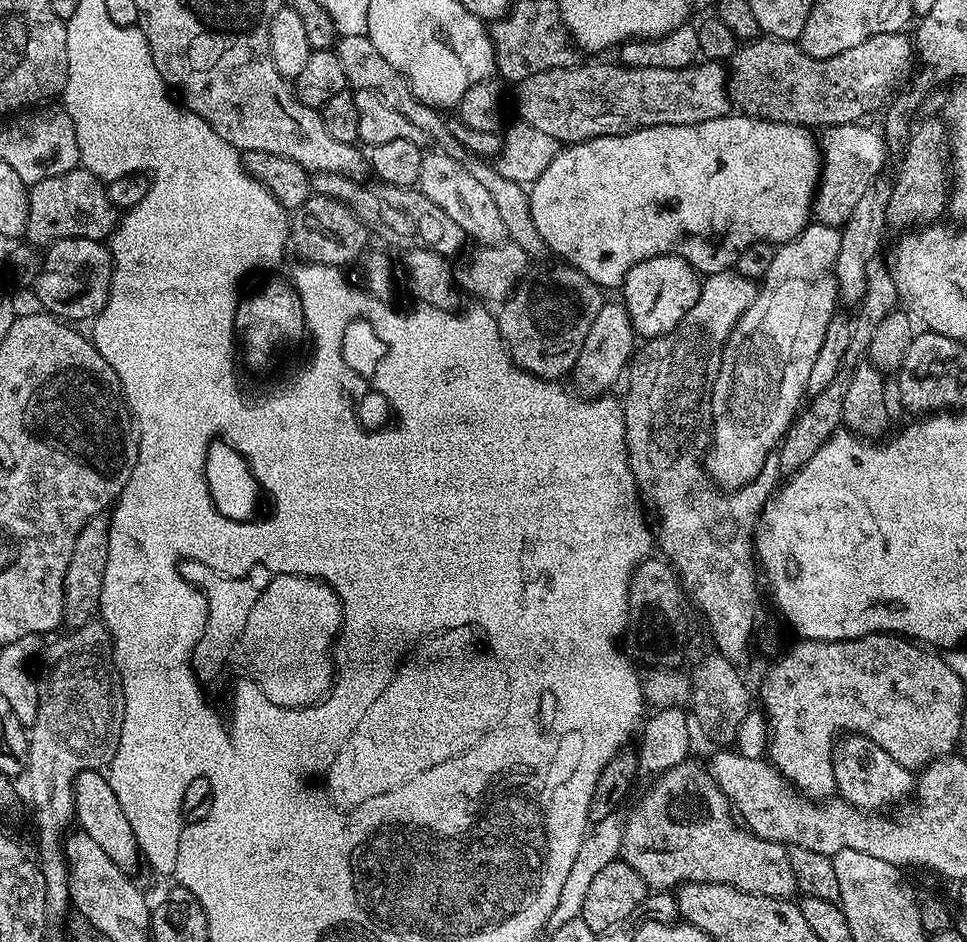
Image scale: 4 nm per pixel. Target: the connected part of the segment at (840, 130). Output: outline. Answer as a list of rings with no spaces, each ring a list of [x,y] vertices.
[[[864,122],[840,124],[823,133],[822,167],[814,201],[814,216],[827,228],[840,228],[847,224],[862,194],[871,192],[877,181],[881,179],[880,171],[884,168],[886,145],[883,135],[877,129],[875,132],[866,125]]]

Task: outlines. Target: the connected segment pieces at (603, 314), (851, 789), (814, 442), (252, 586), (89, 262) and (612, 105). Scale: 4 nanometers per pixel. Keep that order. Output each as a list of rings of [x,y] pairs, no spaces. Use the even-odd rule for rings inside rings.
[[[605,301],[602,310],[598,312],[598,317],[591,323],[590,334],[586,334],[586,342],[582,342],[582,350],[578,354],[578,362],[574,369],[577,384],[575,387],[588,398],[605,395],[611,384],[616,384],[619,380],[621,383],[637,347],[636,330],[623,301]]]
[[[848,734],[837,743],[832,753],[832,765],[836,778],[836,792],[855,808],[875,813],[884,810],[887,804],[911,797],[914,792],[914,776],[909,769],[902,767],[882,746],[870,742],[865,736]]]
[[[879,259],[868,263],[868,289],[855,309],[855,312],[857,311],[856,324],[851,325],[851,335],[847,337],[848,345],[844,351],[844,365],[838,370],[838,378],[834,378],[834,382],[830,382],[830,386],[826,386],[822,394],[811,397],[801,407],[796,419],[793,420],[791,426],[788,427],[788,432],[784,435],[780,456],[781,473],[797,472],[802,465],[810,462],[810,458],[814,458],[814,454],[818,454],[818,450],[822,450],[822,446],[832,436],[836,435],[844,418],[842,402],[846,398],[846,386],[850,386],[852,372],[856,369],[856,365],[865,359],[870,346],[870,338],[876,327],[882,323],[882,318],[886,318],[886,314],[897,311],[899,304],[896,303],[901,303],[902,293],[899,285],[896,284],[895,275],[890,271],[889,265],[887,268],[886,265],[880,263]]]
[[[181,560],[177,564],[179,574],[188,584],[194,585],[207,600],[207,624],[198,643],[192,651],[191,666],[202,684],[214,681],[226,664],[226,654],[232,642],[239,641],[250,611],[260,593],[266,590],[273,579],[273,573],[261,564],[255,564],[246,578],[232,577],[217,572],[209,564],[197,560]]]
[[[66,238],[47,245],[42,270],[34,285],[39,307],[65,322],[99,316],[112,289],[112,253],[107,243],[90,238]]]
[[[700,62],[690,68],[675,68],[674,70],[662,70],[661,68],[625,68],[619,63],[613,64],[584,64],[577,63],[575,68],[555,68],[554,70],[542,70],[542,74],[527,76],[519,85],[516,92],[516,108],[521,112],[523,123],[534,126],[536,130],[542,130],[544,134],[550,134],[555,140],[565,145],[580,144],[584,140],[593,140],[603,136],[624,136],[627,132],[634,132],[638,128],[653,128],[654,126],[686,126],[706,122],[714,118],[722,118],[729,115],[730,97],[728,95],[728,74],[725,65],[720,62]]]

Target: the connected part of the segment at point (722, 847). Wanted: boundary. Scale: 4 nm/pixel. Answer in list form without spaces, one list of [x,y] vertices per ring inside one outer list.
[[[689,758],[670,770],[661,772],[659,776],[651,781],[652,789],[637,802],[636,809],[630,814],[627,813],[624,822],[624,833],[622,834],[622,846],[620,847],[622,859],[634,870],[638,870],[640,877],[646,881],[649,889],[652,890],[672,890],[682,884],[729,884],[738,890],[758,894],[759,896],[773,896],[779,900],[791,897],[793,895],[791,892],[795,893],[797,891],[797,884],[794,870],[791,869],[791,864],[788,861],[789,849],[783,844],[775,844],[769,840],[758,838],[754,833],[737,823],[734,819],[734,809],[728,803],[728,798],[722,789],[717,786],[716,779],[712,777],[711,771],[705,765],[703,768],[702,765],[695,764],[694,760]]]

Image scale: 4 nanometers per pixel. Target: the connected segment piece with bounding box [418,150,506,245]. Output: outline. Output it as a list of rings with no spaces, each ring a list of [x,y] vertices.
[[[430,150],[424,152],[422,158],[422,174],[418,185],[420,192],[434,202],[434,206],[446,210],[458,226],[462,226],[465,237],[472,236],[481,245],[498,244],[505,239],[506,233],[502,226],[502,218],[498,218],[498,206],[494,206],[494,198],[490,198],[489,192],[470,174],[470,170],[461,161],[448,156],[443,150]]]

